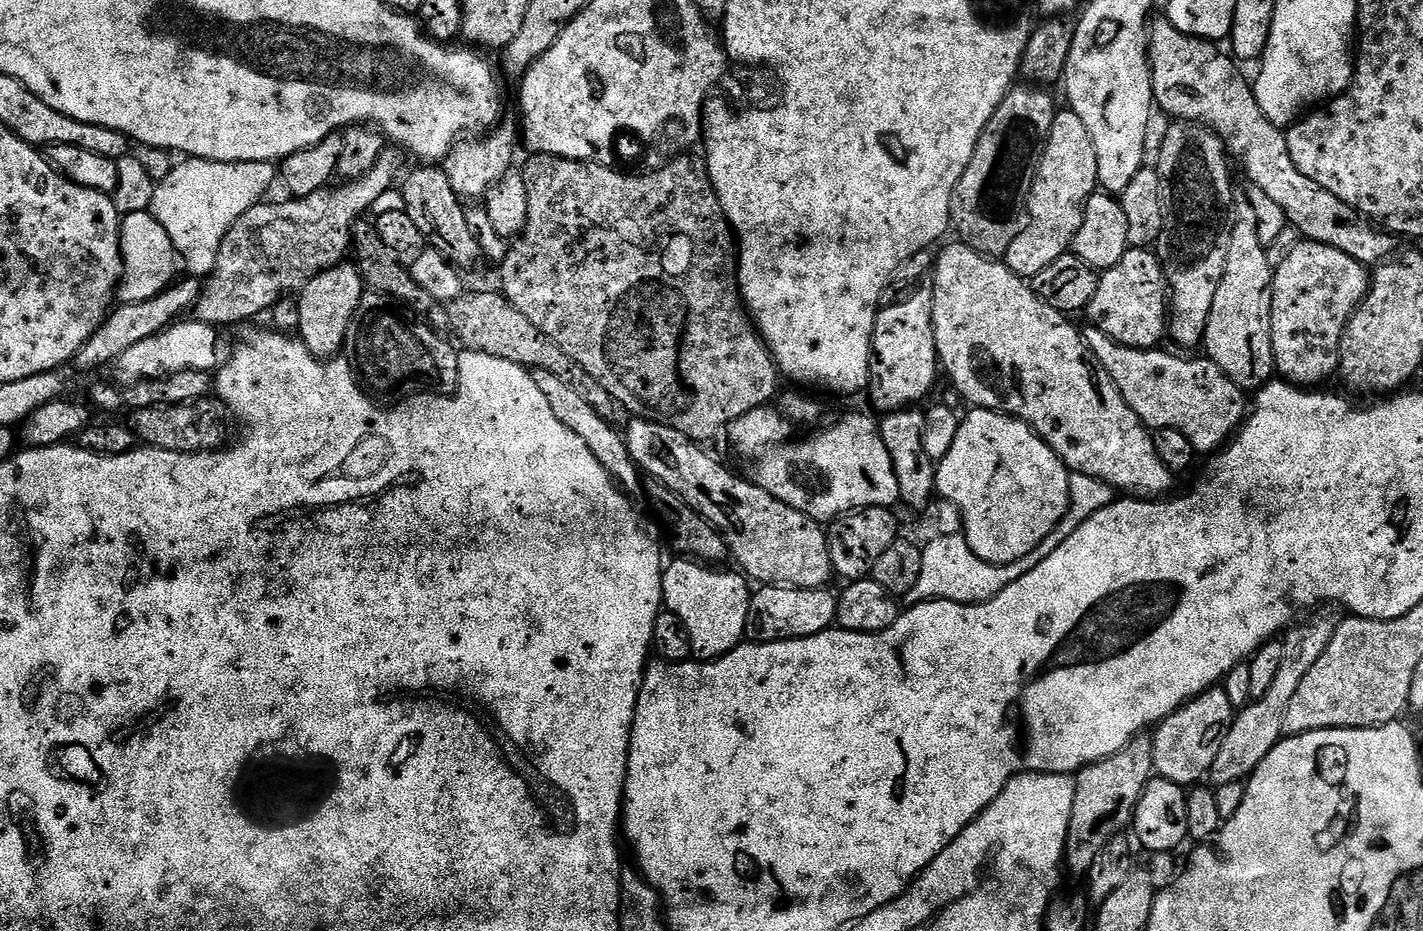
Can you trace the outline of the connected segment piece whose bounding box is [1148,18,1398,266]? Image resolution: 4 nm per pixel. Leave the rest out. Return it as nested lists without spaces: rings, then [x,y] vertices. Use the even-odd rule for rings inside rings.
[[[1167,18],[1153,19],[1148,34],[1148,64],[1152,67],[1152,98],[1155,107],[1172,116],[1168,118],[1192,120],[1195,124],[1204,124],[1216,132],[1225,149],[1233,157],[1240,156],[1249,178],[1253,180],[1251,183],[1263,190],[1266,198],[1274,198],[1274,202],[1282,206],[1289,225],[1295,227],[1303,239],[1334,246],[1365,266],[1378,266],[1389,259],[1397,251],[1397,237],[1376,227],[1370,220],[1361,218],[1356,209],[1330,194],[1330,190],[1318,186],[1318,182],[1306,178],[1306,174],[1302,174],[1302,170],[1294,166],[1287,135],[1274,122],[1270,122],[1266,114],[1262,114],[1253,85],[1240,73],[1241,65],[1220,47],[1219,43],[1211,40],[1186,35]]]

